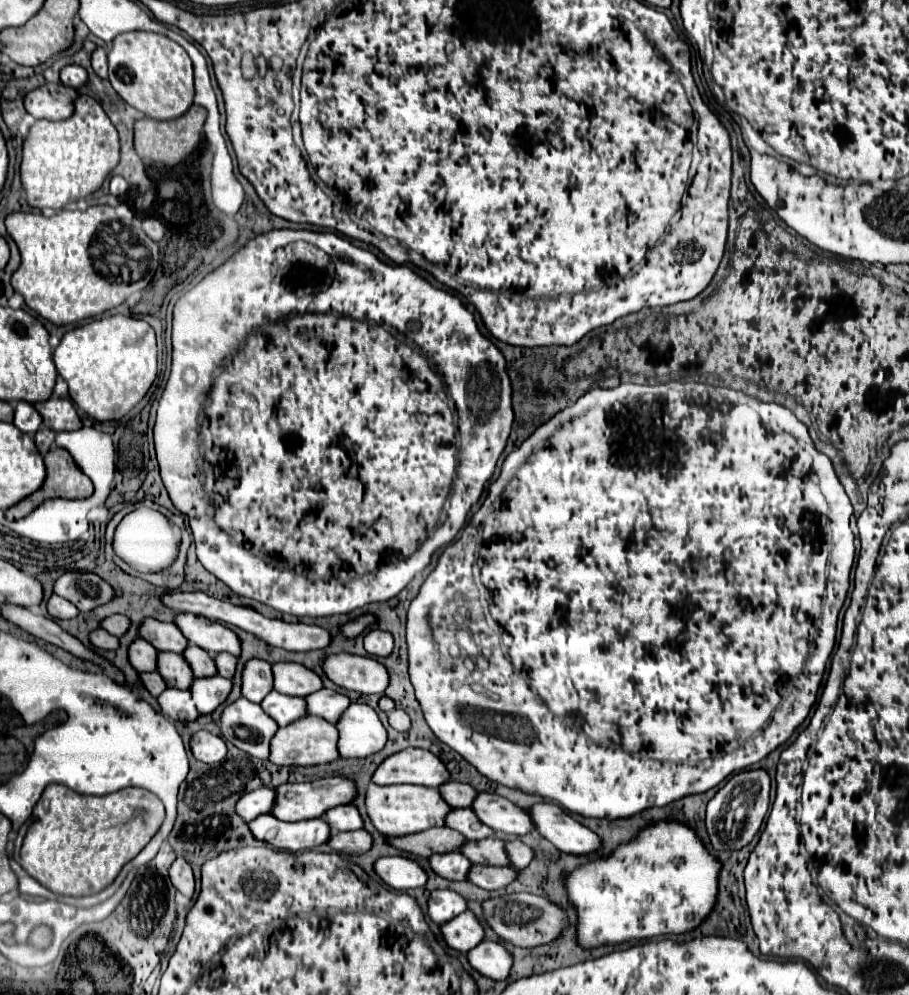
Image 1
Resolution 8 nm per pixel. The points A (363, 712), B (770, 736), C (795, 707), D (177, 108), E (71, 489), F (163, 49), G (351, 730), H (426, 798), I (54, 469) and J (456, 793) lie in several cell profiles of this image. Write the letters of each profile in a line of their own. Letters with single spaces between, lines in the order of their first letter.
A G
B C
D F
E I
H
J

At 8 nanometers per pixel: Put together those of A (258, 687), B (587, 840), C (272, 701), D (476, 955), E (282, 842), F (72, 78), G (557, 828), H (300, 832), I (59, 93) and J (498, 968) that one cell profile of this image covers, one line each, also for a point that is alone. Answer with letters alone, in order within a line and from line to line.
A
B G
C
D J
E H
F
I

